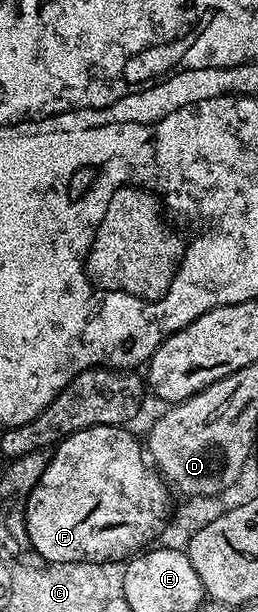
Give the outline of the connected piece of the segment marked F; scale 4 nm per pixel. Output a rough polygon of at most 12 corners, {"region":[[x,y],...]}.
{"region":[[130,428],[58,443],[26,505],[47,563],[121,563],[172,514]]}

